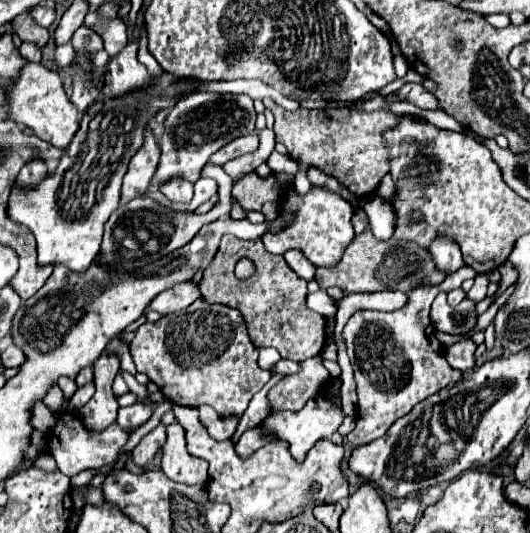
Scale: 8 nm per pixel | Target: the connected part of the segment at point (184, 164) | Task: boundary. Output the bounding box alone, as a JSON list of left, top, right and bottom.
[152,92,256,186]

